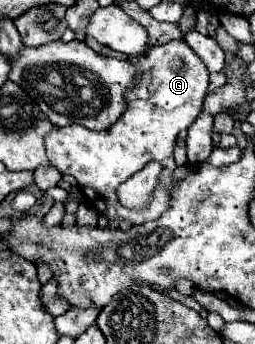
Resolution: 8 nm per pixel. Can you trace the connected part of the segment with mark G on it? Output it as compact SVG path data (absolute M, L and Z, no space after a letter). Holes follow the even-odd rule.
M172 41L166 45L158 45L158 47L150 47L144 55L132 59L128 57L136 67L138 67L138 85L132 87L132 91L128 91L128 111L124 115L120 115L120 119L106 131L90 131L86 127L80 125L68 125L68 127L54 127L46 137L44 137L44 145L46 145L46 155L50 159L50 163L60 171L60 173L68 173L72 177L76 177L78 187L86 199L88 205L96 207L96 211L106 217L108 221L130 221L132 225L142 225L146 221L154 221L158 219L172 201L172 173L176 169L174 163L174 147L176 147L176 137L180 131L188 129L194 119L200 115L200 107L204 101L204 95L208 93L208 67L206 63L184 43L184 41ZM148 161L158 161L162 163L164 171L160 175L160 183L154 191L154 199L150 201L150 205L144 211L132 211L120 205L118 197L116 197L116 189L120 183L124 183L128 177L132 177L136 171L140 171Z

